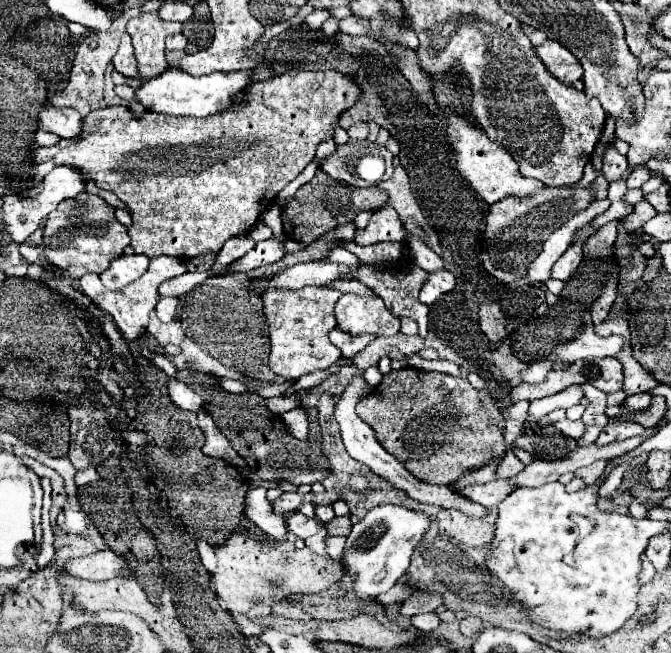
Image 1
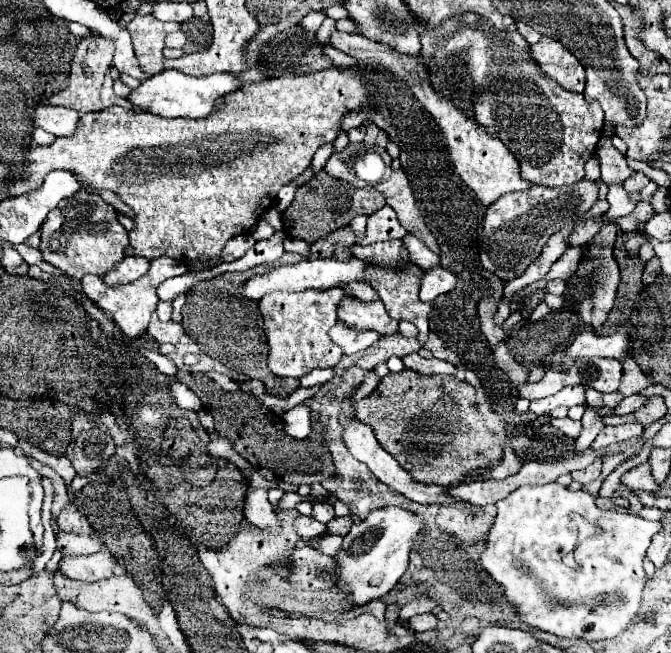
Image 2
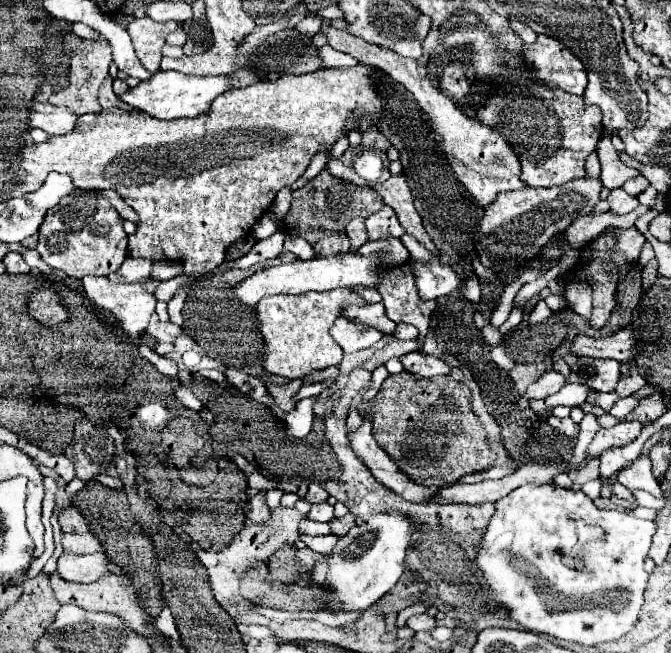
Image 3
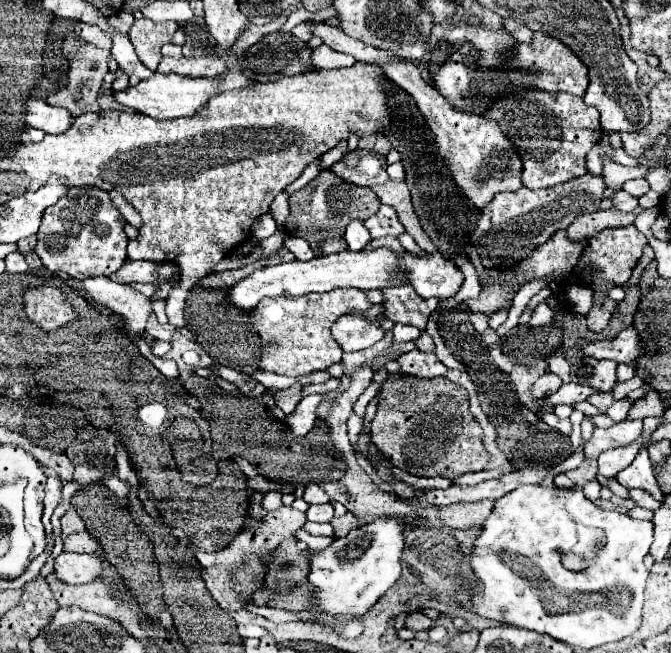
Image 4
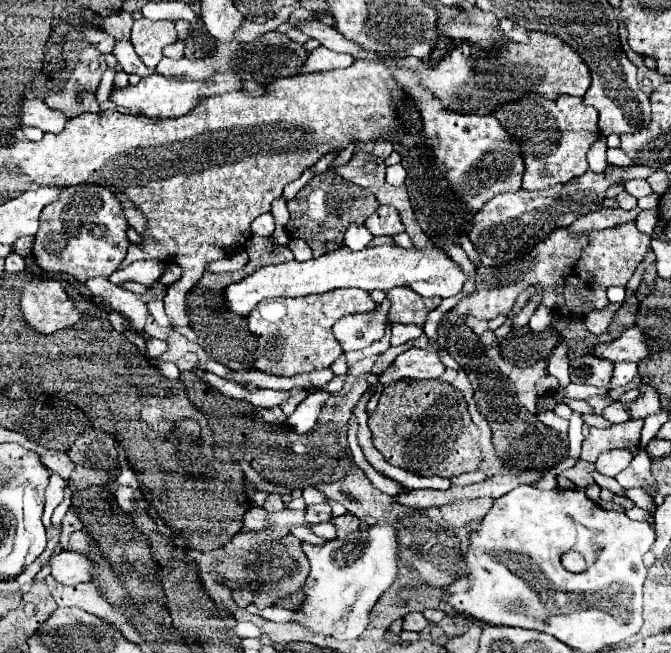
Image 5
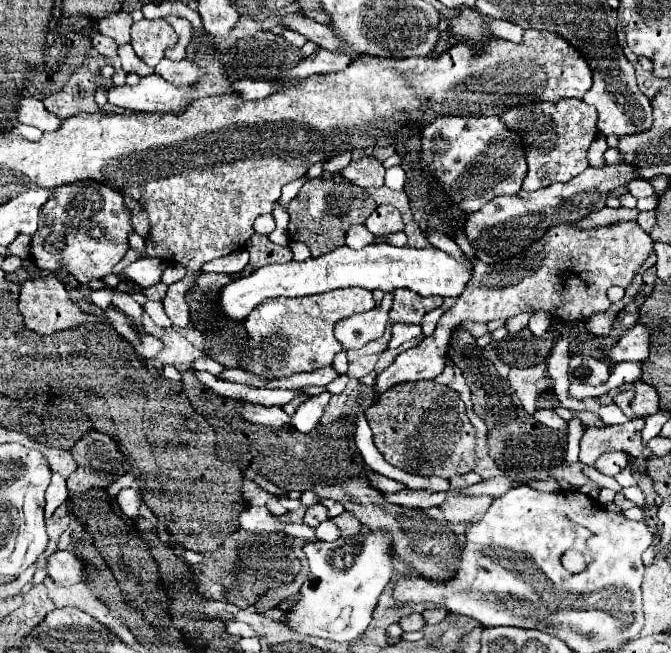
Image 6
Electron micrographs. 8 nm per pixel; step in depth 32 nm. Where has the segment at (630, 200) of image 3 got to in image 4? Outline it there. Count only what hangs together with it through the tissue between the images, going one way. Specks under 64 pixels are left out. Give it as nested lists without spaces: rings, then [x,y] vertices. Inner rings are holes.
[[[622,189],[615,192],[610,200],[612,200],[612,208],[618,212],[632,212],[634,208],[638,207],[638,199]]]

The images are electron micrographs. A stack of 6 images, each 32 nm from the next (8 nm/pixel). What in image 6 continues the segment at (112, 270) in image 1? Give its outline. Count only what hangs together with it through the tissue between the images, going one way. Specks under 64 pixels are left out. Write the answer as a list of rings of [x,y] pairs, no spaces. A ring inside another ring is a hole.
[[[142,258],[132,262],[128,268],[124,268],[120,274],[110,274],[104,278],[110,286],[118,286],[122,280],[132,280],[142,288],[154,286],[160,282],[160,276],[166,268],[166,262],[160,258]]]

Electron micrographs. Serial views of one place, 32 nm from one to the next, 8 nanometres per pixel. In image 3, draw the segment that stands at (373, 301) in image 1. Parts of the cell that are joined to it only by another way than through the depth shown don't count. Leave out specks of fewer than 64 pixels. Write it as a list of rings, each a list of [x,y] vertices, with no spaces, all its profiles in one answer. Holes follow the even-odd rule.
[[[382,302],[366,304],[366,306],[348,304],[348,308],[344,308],[344,312],[342,312],[342,318],[356,322],[356,324],[362,324],[362,326],[376,328],[382,334],[394,334],[394,330],[396,330],[396,322],[392,322],[386,316]]]

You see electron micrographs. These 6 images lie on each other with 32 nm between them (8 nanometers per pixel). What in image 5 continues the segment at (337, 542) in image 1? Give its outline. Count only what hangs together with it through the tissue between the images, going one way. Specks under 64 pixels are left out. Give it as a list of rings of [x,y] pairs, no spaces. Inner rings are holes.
[[[304,524],[304,526],[294,528],[294,530],[292,530],[292,534],[294,534],[300,542],[306,542],[306,544],[316,544],[316,546],[320,546],[320,544],[326,544],[326,542],[328,542],[328,540],[320,540],[320,538],[318,538],[318,536],[314,536],[312,532],[308,532],[306,524]]]

